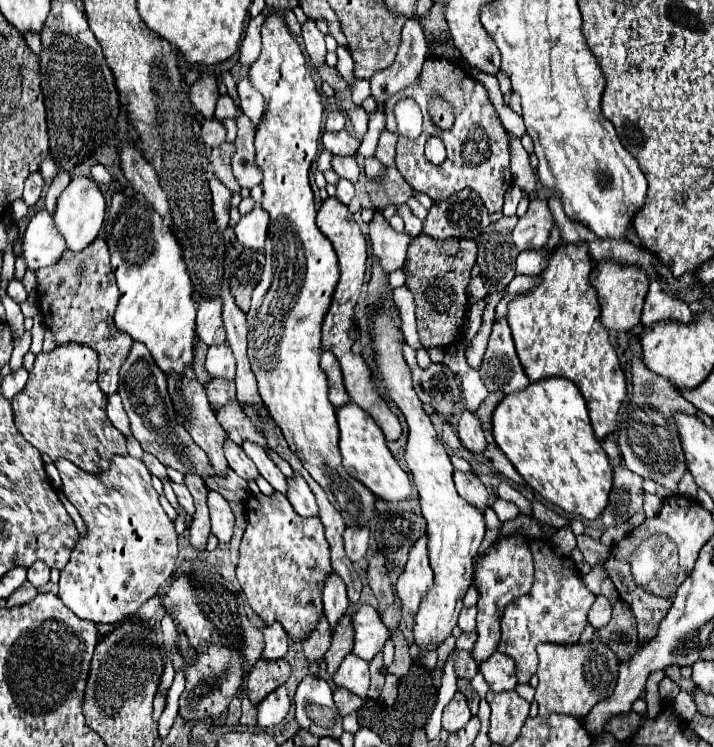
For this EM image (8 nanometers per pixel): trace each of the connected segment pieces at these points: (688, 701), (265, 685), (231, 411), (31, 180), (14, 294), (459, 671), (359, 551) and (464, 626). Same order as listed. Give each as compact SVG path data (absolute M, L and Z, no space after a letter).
M680 691L672 705L674 705L676 713L678 713L684 721L692 721L692 717L694 717L696 711L698 711L698 709L696 709L696 703L692 701L692 697L690 697L686 691Z
M258 659L246 677L248 697L254 705L260 703L270 691L284 685L290 677L290 663L286 659L280 661L264 661Z
M238 401L228 403L224 409L220 409L220 413L218 413L216 417L218 417L220 425L224 427L224 431L228 433L228 437L230 437L234 443L242 445L242 441L248 439L248 441L254 441L254 443L262 445L264 449L268 449L266 439L264 439L262 433L248 421L248 417L244 415L244 411L242 411L242 407L240 407Z
M38 171L32 173L32 175L28 175L28 181L24 185L24 197L22 197L28 207L34 207L38 203L42 187L44 187L44 181L42 181L42 177L40 177Z
M12 279L12 281L8 283L8 295L10 295L10 297L16 301L16 303L22 303L22 301L26 299L26 289L24 289L22 281Z
M458 651L456 657L456 675L464 679L472 679L478 673L478 663L474 661L470 651Z
M348 527L344 531L346 555L350 561L360 561L368 549L368 527Z
M464 607L458 617L458 627L462 631L476 631L476 611L474 607Z

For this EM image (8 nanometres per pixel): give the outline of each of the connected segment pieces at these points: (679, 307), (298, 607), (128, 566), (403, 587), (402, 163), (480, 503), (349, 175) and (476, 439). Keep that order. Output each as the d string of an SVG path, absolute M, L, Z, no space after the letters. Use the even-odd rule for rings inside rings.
M650 279L650 291L646 295L644 311L642 311L642 325L678 321L678 323L692 323L696 321L696 313L688 309L688 305L668 293L662 291L662 283L658 279Z
M282 493L252 495L246 503L246 513L248 513L248 527L242 537L240 563L236 567L240 587L250 603L250 607L266 623L280 621L294 641L302 641L308 637L308 633L318 623L318 617L322 611L324 579L332 569L330 567L330 549L328 549L328 541L324 537L324 525L320 525L320 517L300 517L292 509L286 495L282 495Z
M116 455L110 461L110 469L104 473L80 471L68 459L58 459L54 463L62 477L62 491L68 501L78 509L86 523L86 533L78 535L76 547L72 549L68 565L60 571L60 599L78 617L94 623L120 623L132 617L138 607L152 599L162 583L166 583L176 571L176 531L174 523L168 519L160 507L158 493L152 487L148 467L130 455Z
M424 535L412 545L404 573L400 575L400 579L396 583L396 593L400 597L402 609L414 615L416 609L420 607L424 593L428 589L432 589L432 581L434 581L434 573L428 563L426 535Z
M426 59L422 73L418 77L418 83L402 89L400 93L392 95L384 103L388 131L398 131L398 125L394 119L394 105L404 97L412 97L424 113L424 131L418 139L408 139L404 135L398 137L396 167L404 175L404 179L416 191L426 193L434 201L444 201L450 195L458 193L460 189L470 187L482 199L488 213L500 211L502 203L504 203L504 193L512 187L510 153L508 153L508 143L506 143L506 129L502 127L502 123L498 119L498 113L488 97L486 87L478 79L472 79L460 67L456 67L454 63L450 63L446 59ZM432 99L450 101L450 105L454 109L454 117L456 117L452 129L436 129L436 125L432 125L432 117L428 111L428 105ZM430 135L440 137L446 145L448 155L442 165L430 163L424 155L424 143Z
M454 471L454 483L458 493L476 509L484 511L488 507L488 491L482 485L482 481L474 473L460 473Z
M334 155L332 169L338 173L338 177L344 177L344 179L348 179L352 183L356 183L358 177L360 177L360 167L356 163L356 157L340 157L340 155Z
M464 411L460 421L458 421L458 437L462 441L462 445L468 451L474 453L482 453L486 447L486 439L484 439L484 431L482 431L482 423L478 419L476 413L472 411Z

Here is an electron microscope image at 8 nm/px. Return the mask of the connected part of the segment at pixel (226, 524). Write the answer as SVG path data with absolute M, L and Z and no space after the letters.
M208 491L208 507L210 507L210 519L212 519L212 533L218 537L220 543L230 543L232 527L234 527L234 515L230 511L228 501L218 491Z

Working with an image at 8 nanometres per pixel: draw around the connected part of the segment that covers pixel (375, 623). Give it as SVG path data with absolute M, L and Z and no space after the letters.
M360 605L352 615L354 625L354 649L352 653L364 661L370 661L390 637L390 631L380 621L378 611L372 605Z

